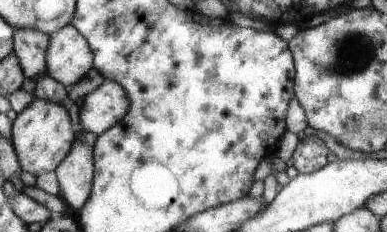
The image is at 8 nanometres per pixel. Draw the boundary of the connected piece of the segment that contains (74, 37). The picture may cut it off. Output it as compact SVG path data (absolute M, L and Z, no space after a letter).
M67 25L51 35L49 74L69 89L94 69L94 50L78 26Z

